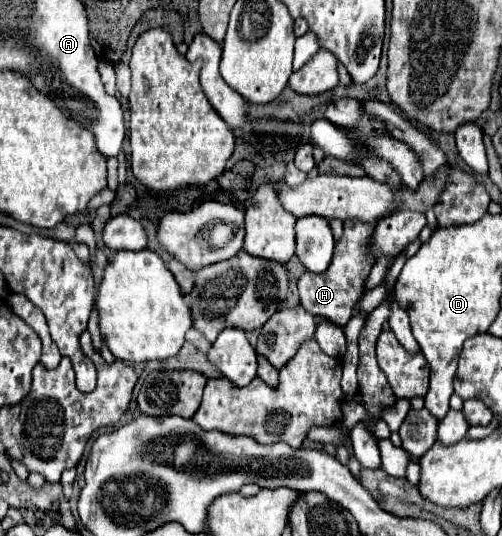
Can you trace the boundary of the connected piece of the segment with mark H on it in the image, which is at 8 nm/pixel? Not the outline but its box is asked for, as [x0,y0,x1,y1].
[299,220,379,326]

